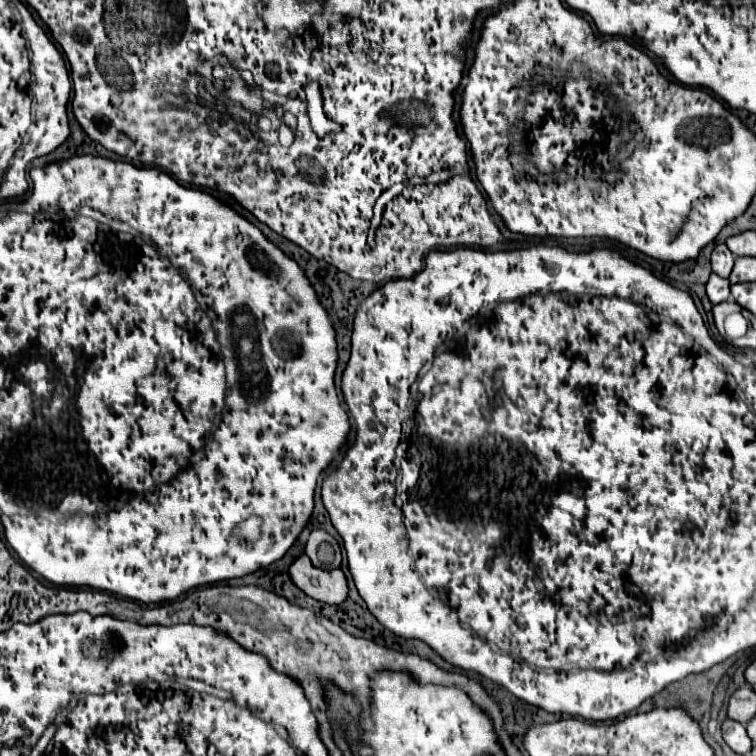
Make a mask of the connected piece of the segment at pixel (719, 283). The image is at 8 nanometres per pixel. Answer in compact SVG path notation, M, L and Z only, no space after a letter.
M711 274L709 282L707 282L707 296L713 304L717 302L723 302L729 298L729 280L727 278L721 278L717 274Z

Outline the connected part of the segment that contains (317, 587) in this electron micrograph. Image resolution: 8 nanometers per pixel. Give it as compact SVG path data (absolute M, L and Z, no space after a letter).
M303 554L289 568L291 580L313 600L321 600L333 606L341 606L349 596L349 586L345 574L337 570L319 570Z

